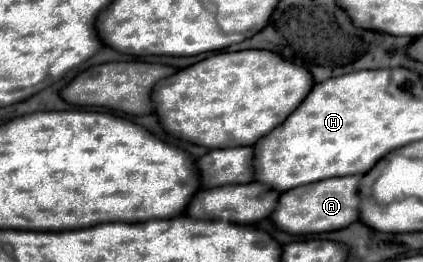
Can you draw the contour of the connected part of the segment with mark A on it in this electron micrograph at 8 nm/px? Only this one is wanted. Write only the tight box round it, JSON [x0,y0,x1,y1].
[271,176,363,234]

